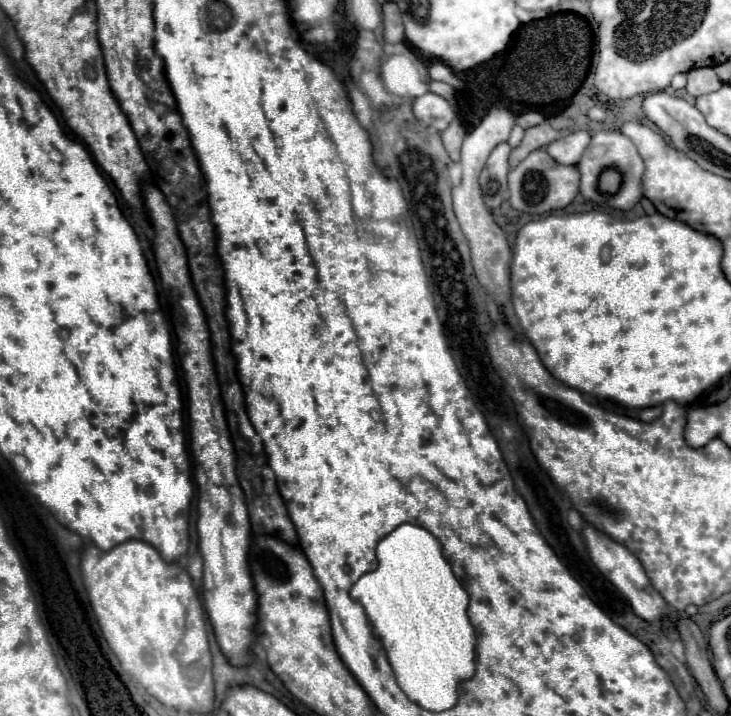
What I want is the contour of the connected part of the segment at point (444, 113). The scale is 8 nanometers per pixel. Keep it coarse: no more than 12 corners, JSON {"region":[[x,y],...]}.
{"region":[[434,92],[414,100],[414,116],[438,130],[454,110]]}

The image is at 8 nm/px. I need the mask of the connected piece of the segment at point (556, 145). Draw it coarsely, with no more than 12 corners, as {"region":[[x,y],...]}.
{"region":[[586,130],[550,142],[558,164],[574,166],[590,144]]}

